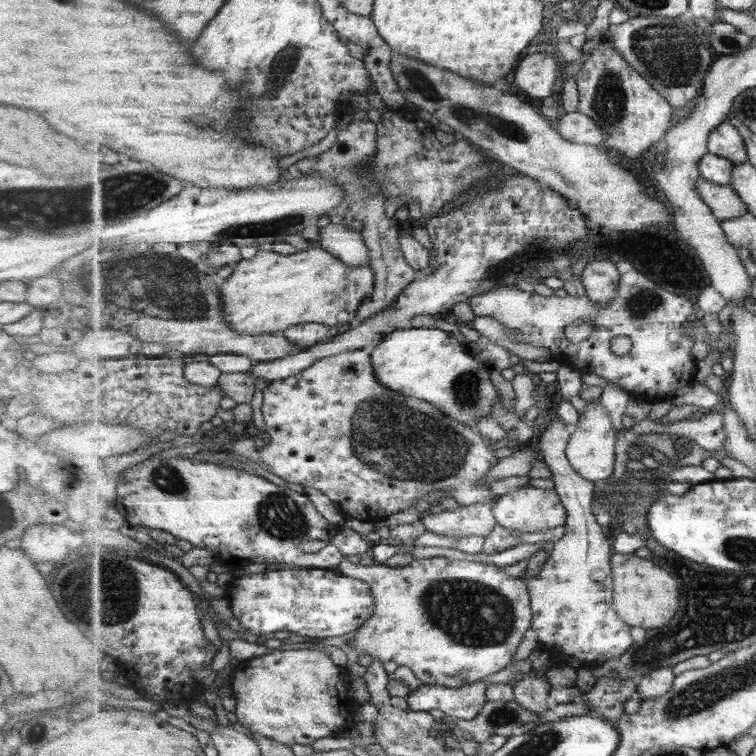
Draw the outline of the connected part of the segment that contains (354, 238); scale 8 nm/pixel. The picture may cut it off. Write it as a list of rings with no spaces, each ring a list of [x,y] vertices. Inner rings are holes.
[[[329,224],[319,228],[318,243],[333,256],[340,257],[349,266],[370,263],[369,247],[363,240],[361,232],[341,224]]]

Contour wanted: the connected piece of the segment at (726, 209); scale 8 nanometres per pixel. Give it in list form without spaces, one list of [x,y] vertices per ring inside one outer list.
[[[705,178],[697,180],[697,191],[705,199],[717,215],[717,218],[726,221],[736,219],[749,213],[747,204],[739,197],[739,193],[731,185],[715,184]]]

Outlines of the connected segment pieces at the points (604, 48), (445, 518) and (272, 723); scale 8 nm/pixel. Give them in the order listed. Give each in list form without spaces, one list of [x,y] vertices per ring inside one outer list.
[[[605,36],[603,42],[591,51],[593,55],[585,61],[577,75],[580,93],[577,110],[592,116],[609,132],[603,146],[609,146],[609,152],[616,158],[645,157],[654,151],[655,143],[665,140],[669,134],[669,129],[673,127],[671,124],[675,122],[675,108],[636,68],[631,67],[629,61],[613,47],[609,36]]]
[[[493,503],[460,505],[439,514],[425,513],[420,516],[429,532],[447,537],[482,536],[486,538],[498,525]]]
[[[291,649],[273,651],[272,653],[260,656],[259,658],[247,659],[240,662],[233,673],[234,679],[231,687],[233,689],[233,696],[236,698],[236,709],[234,710],[234,714],[237,716],[238,722],[245,726],[245,728],[253,731],[253,733],[263,734],[263,736],[267,736],[289,746],[295,743],[311,746],[311,742],[319,740],[319,738],[345,736],[345,732],[350,730],[351,726],[355,723],[355,709],[358,704],[349,694],[350,675],[346,672],[345,667],[333,664],[331,658],[321,650]]]

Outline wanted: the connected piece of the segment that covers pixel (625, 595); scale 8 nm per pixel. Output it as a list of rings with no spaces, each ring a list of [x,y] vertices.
[[[616,551],[612,552],[612,566],[615,589],[613,606],[629,626],[640,626],[649,630],[672,622],[681,604],[677,582],[671,572],[667,572],[650,558]]]

